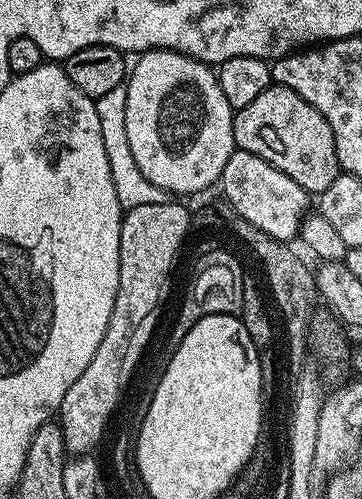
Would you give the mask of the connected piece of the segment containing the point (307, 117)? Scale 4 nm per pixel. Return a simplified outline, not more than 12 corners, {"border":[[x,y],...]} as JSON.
{"border":[[280,84],[235,112],[238,151],[308,194],[341,175],[329,122]]}

